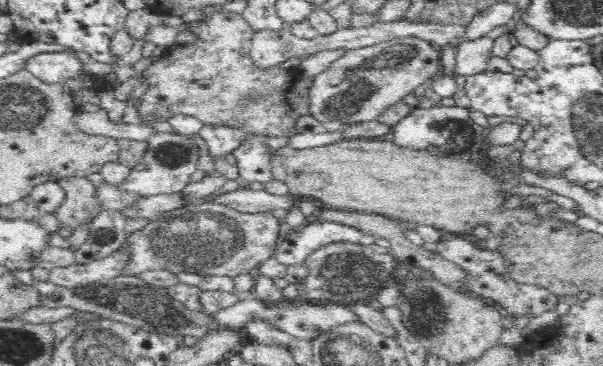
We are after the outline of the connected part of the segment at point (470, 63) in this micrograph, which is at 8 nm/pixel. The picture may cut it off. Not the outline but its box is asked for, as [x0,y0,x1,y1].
[454,36,493,76]

